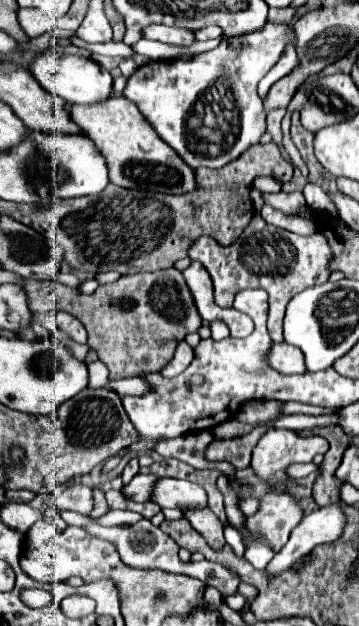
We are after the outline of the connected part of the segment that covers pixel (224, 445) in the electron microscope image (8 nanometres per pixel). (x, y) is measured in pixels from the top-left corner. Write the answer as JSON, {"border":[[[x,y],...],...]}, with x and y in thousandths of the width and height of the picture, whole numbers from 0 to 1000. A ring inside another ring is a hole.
{"border":[[[710,684],[699,693],[660,703],[599,703],[588,716],[577,716],[582,735],[632,735],[655,748],[688,748],[699,738],[699,722],[716,703],[733,696],[727,690],[744,684]]]}

